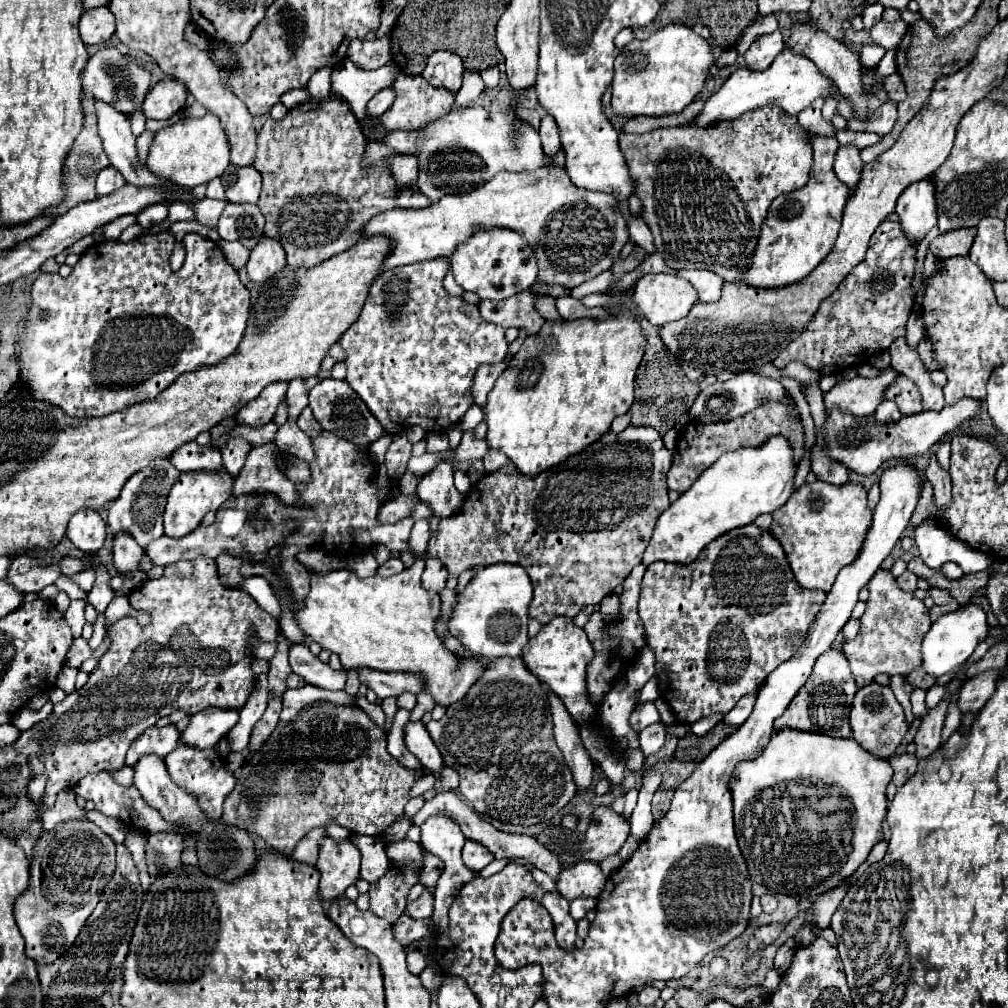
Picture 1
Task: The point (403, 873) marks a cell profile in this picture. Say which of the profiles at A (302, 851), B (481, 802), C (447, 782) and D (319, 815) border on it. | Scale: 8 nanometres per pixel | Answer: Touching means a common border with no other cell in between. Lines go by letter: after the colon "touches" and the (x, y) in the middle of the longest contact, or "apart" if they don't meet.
A: apart
B: apart
C: apart
D: apart

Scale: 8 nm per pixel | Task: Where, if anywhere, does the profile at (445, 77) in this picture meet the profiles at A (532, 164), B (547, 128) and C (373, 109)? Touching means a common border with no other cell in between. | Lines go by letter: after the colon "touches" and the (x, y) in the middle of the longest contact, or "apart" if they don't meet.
A: apart
B: apart
C: apart

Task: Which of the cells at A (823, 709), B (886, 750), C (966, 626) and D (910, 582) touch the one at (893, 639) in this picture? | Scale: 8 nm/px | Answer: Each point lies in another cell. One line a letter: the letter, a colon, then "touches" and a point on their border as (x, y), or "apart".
A: touches (849, 668)
B: touches (866, 684)
C: touches (920, 644)
D: touches (902, 589)

